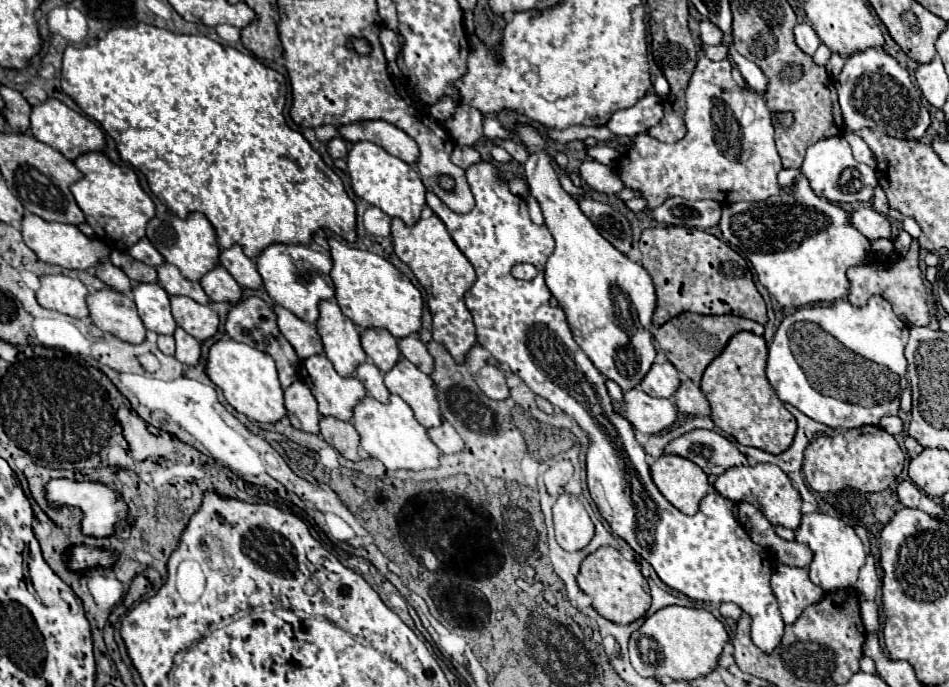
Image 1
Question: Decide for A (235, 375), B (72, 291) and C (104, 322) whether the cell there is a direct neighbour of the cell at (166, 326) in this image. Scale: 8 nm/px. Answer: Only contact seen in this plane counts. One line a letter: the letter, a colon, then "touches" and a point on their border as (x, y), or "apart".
A: apart
B: apart
C: touches (137, 311)

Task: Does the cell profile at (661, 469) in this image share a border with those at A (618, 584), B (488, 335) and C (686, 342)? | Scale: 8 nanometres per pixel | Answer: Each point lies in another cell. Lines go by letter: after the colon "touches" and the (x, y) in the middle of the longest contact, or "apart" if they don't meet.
A: apart
B: touches (669, 501)
C: apart

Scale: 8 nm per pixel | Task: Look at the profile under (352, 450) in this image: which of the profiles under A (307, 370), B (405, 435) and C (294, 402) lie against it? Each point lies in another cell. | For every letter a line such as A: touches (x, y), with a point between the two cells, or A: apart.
A: touches (337, 418)
B: touches (358, 435)
C: touches (318, 425)

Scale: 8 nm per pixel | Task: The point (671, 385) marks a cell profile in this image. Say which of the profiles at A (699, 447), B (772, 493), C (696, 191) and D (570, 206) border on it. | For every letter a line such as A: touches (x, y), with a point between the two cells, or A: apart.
A: apart
B: apart
C: apart
D: touches (644, 375)

